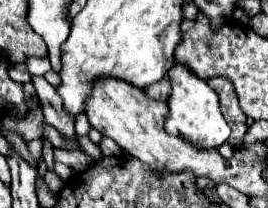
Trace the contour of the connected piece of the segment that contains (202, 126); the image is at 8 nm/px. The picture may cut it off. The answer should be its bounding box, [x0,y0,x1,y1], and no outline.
[165,62,231,148]

